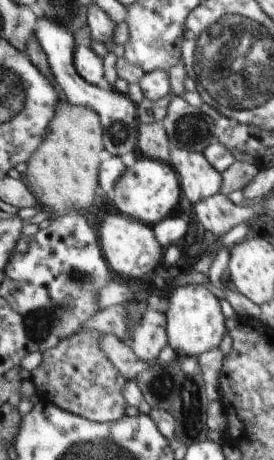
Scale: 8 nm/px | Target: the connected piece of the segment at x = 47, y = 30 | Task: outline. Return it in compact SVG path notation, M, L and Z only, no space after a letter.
M42 16L37 19L35 36L39 40L45 55L47 56L52 77L56 87L66 101L76 106L83 106L97 112L104 131L102 135L105 155L121 157L125 153L133 152L138 136L138 115L136 114L136 104L128 97L115 88L105 91L98 86L85 81L74 67L74 51L76 44L75 35L71 34L66 28L61 27L55 22L49 21Z

